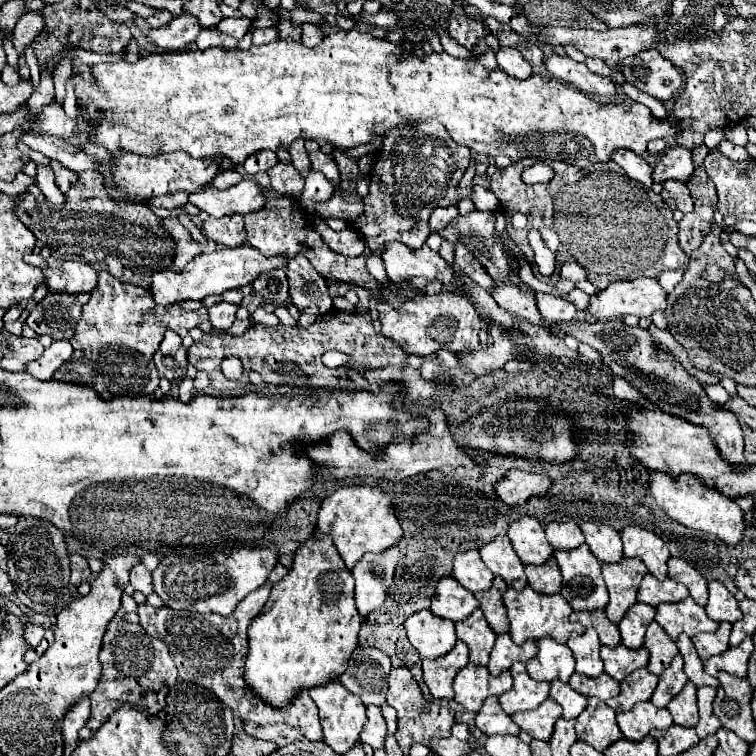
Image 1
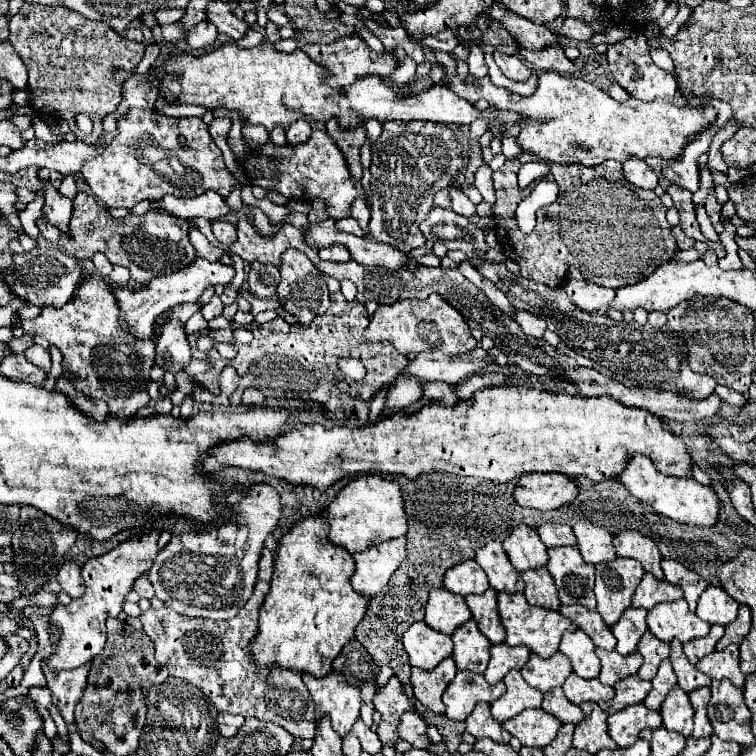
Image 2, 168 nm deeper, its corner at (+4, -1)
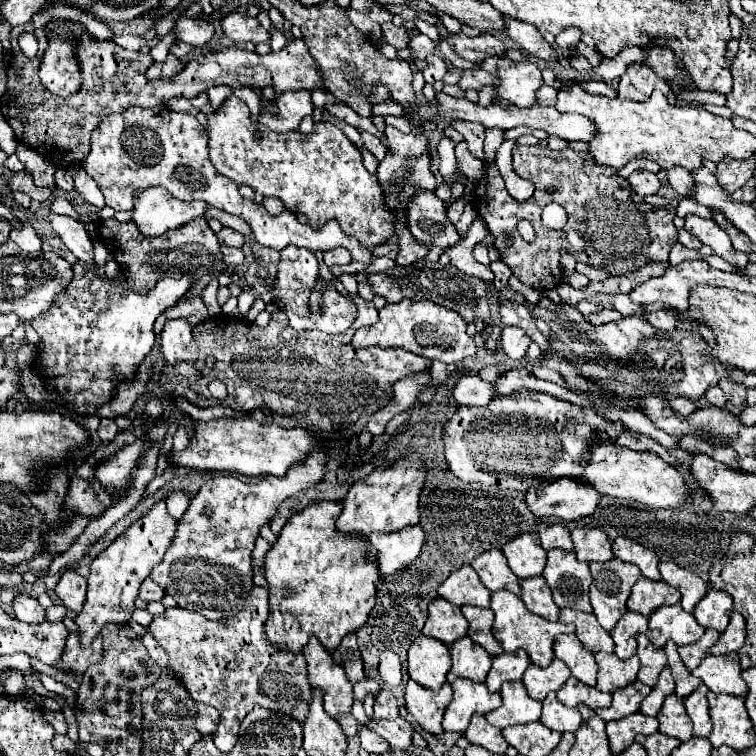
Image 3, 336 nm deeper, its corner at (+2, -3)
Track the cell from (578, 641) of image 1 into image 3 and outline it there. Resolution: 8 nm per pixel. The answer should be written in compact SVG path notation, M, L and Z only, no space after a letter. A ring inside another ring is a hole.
M560 634L558 638L554 638L554 656L570 668L574 678L584 682L586 686L596 686L598 668L594 654L580 644L576 634Z

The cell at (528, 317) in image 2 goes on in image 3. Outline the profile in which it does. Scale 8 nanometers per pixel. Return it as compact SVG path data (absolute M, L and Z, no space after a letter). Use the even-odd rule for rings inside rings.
M506 326L506 328L502 330L502 336L500 336L500 348L502 348L502 352L504 352L508 358L512 358L512 360L524 358L530 342L532 342L532 340L526 336L524 330L512 328L512 326Z

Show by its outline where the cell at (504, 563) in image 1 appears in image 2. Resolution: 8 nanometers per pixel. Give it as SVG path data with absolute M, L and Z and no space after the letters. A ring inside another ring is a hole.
M490 542L484 548L478 548L474 560L486 572L490 586L494 590L508 594L524 592L524 580L520 578L516 568L512 568L512 562L504 552L502 542Z

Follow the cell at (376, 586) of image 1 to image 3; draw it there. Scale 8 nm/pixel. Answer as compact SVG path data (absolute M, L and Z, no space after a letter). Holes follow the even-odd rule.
M416 524L390 534L374 532L368 536L368 542L374 546L374 550L378 550L380 574L390 576L418 558L422 546L426 544L426 534L422 526Z

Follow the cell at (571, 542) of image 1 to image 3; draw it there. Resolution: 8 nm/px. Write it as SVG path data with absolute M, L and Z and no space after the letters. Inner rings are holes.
M556 524L556 526L538 526L538 534L540 534L540 544L544 550L552 550L552 548L562 548L562 550L574 550L572 546L572 538L566 526Z

